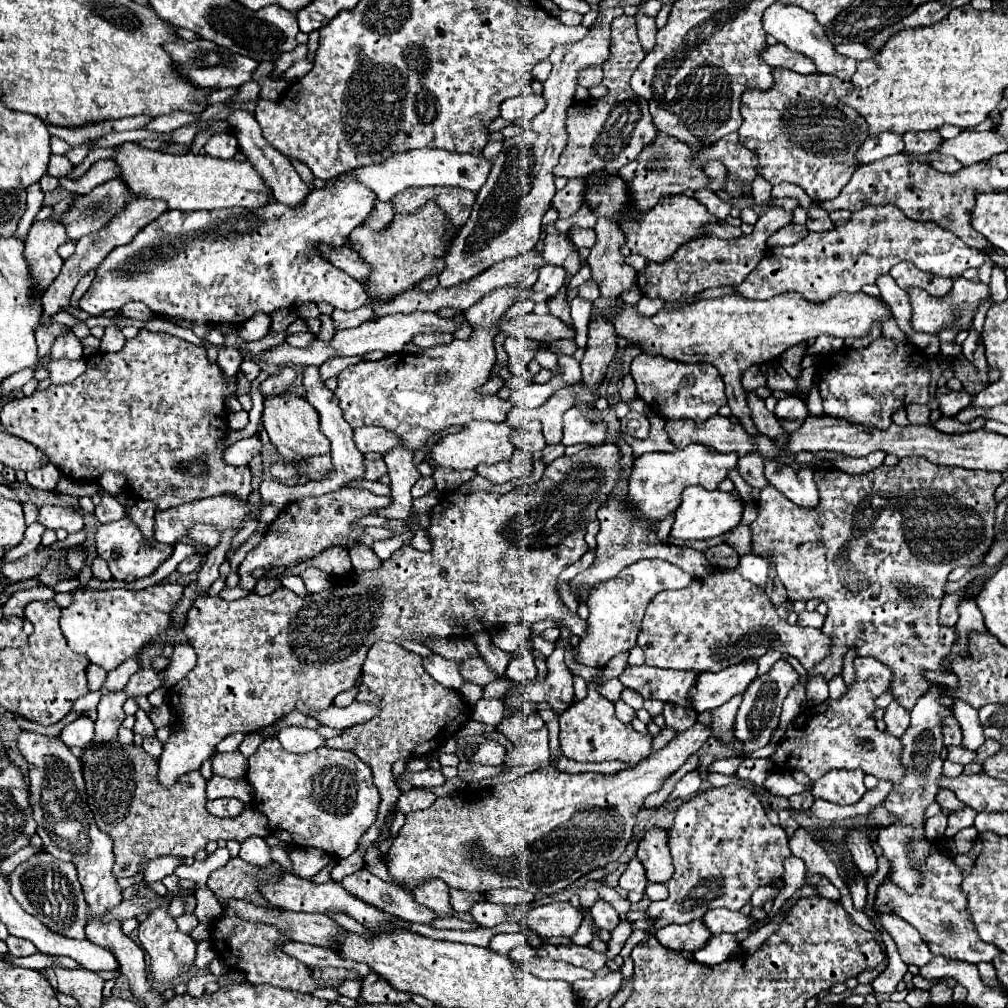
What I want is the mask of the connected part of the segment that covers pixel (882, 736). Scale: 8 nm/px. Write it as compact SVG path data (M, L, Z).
M855 658L857 674L853 686L841 700L825 700L819 706L809 706L797 716L785 730L777 752L771 756L779 770L803 768L815 782L833 768L861 768L865 774L873 774L877 780L889 780L897 784L907 768L901 764L901 740L889 732L879 732L871 712L875 710L875 698L887 692L891 672L885 664L871 658Z

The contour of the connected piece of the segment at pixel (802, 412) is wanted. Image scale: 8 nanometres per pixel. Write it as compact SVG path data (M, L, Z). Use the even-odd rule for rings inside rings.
M787 396L777 402L775 406L775 416L779 420L805 420L807 418L807 408L801 398L797 396Z

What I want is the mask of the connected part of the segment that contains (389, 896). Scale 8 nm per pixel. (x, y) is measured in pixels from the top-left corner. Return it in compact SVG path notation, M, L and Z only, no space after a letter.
M359 870L355 874L349 874L341 880L343 888L353 894L355 898L389 912L393 916L399 916L409 922L419 922L419 924L433 924L437 920L437 914L421 904L417 904L405 888L389 884L373 876L369 870Z

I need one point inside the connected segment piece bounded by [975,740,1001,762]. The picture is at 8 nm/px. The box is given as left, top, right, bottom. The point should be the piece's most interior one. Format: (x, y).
(990, 747)

